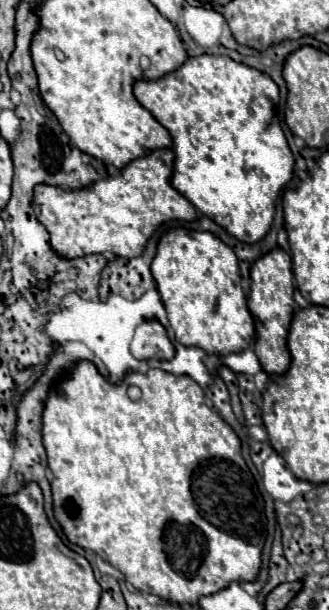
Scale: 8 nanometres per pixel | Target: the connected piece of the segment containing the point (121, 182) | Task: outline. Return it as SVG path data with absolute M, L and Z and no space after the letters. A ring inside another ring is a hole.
M156 149L150 155L138 157L132 163L128 163L124 169L120 169L118 175L110 175L106 179L100 179L84 189L62 189L52 187L46 183L40 183L34 187L34 207L38 207L38 221L48 229L52 251L60 259L78 259L92 253L112 253L116 257L136 257L144 251L146 241L152 237L156 227L164 221L182 219L192 221L196 219L194 205L180 195L172 185L172 161L174 153L172 149Z

